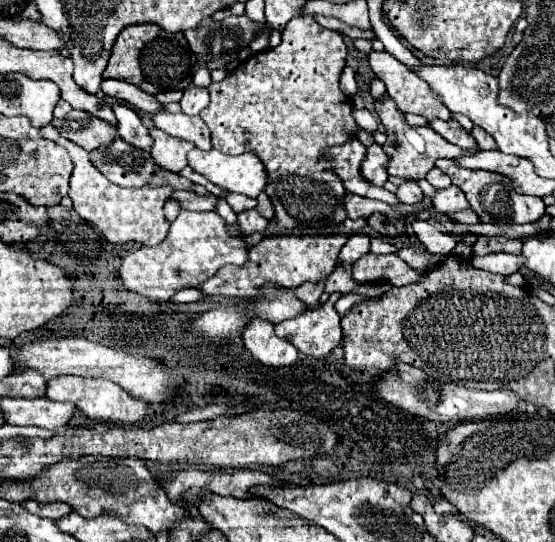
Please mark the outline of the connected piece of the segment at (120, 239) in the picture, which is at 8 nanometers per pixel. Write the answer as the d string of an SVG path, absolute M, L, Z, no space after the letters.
M52 124L44 126L42 134L44 134L44 138L54 140L56 144L64 146L70 152L70 158L74 162L74 172L72 172L72 178L70 178L68 196L72 198L74 210L80 214L80 218L98 226L98 230L106 236L106 240L110 240L114 244L142 242L146 246L154 246L154 244L158 244L166 238L170 222L164 218L162 206L170 198L170 194L174 192L172 188L164 188L164 186L162 188L146 186L146 188L140 188L140 190L120 188L120 186L112 184L100 170L96 170L96 166L88 158L88 152L82 146L74 144L72 140L62 138L56 126L54 128L52 128Z

